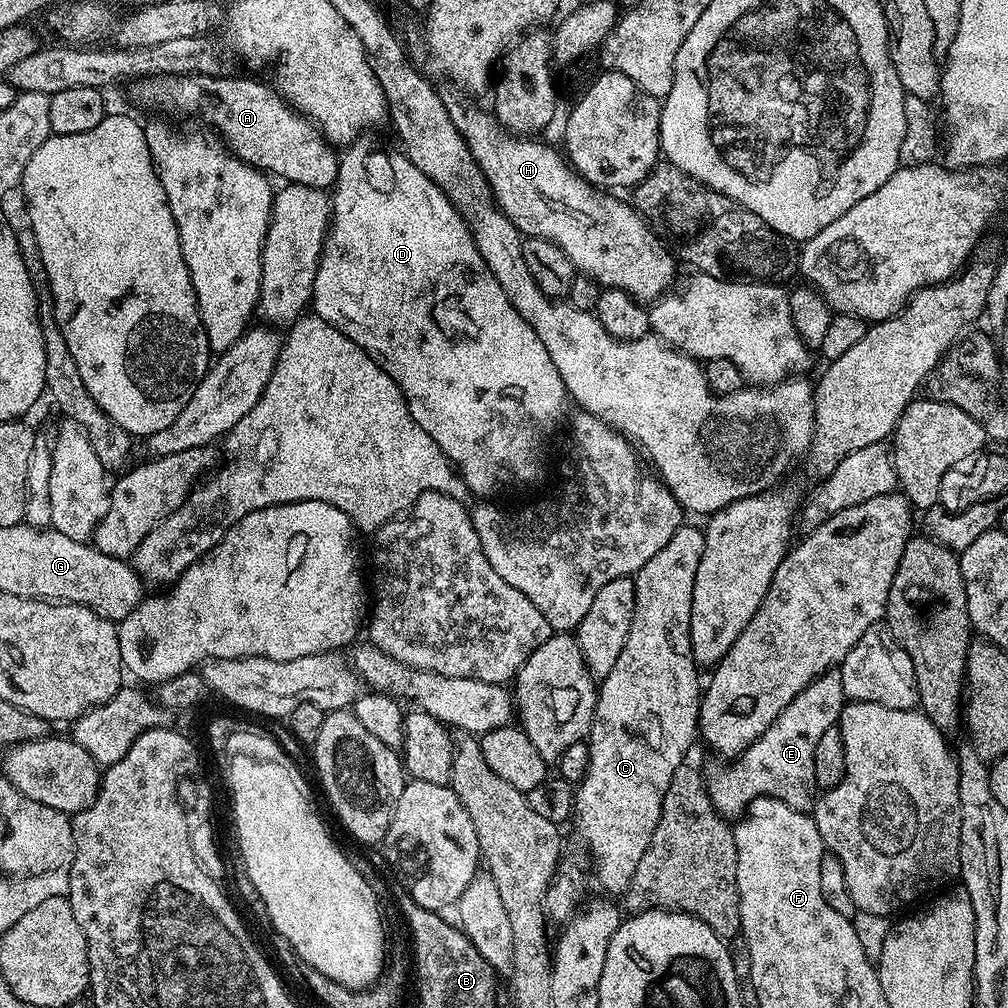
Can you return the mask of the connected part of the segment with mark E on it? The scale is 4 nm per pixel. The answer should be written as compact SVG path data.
M839 671L823 672L810 684L782 714L740 756L731 762L720 762L717 768L706 772L708 797L714 802L718 814L735 822L747 812L750 802L763 796L778 798L799 812L808 812L818 799L814 778L814 750L826 730L837 727L840 711L846 697L842 690Z

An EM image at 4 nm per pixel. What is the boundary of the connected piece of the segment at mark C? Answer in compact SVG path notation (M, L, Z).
M681 526L674 538L670 538L670 542L666 542L666 546L662 546L662 550L658 550L658 554L654 554L654 558L650 558L650 562L646 562L634 577L634 622L630 622L630 634L626 646L622 646L622 654L618 654L618 662L614 662L614 670L610 670L608 677L598 684L596 716L586 737L588 770L575 789L576 841L569 852L567 849L561 855L560 866L544 899L544 911L549 921L571 920L578 908L576 903L587 894L592 884L592 876L602 891L609 892L609 897L616 898L628 891L630 878L634 878L634 870L654 838L674 770L686 763L692 743L697 743L702 672L692 657L690 606L694 598L694 574L698 574L698 562L704 549L704 534L699 527L688 527Z

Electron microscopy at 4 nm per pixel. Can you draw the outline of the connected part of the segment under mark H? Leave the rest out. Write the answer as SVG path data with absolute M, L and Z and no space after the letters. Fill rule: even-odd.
M452 86L449 89L449 92L440 92L446 114L450 114L450 122L454 122L458 134L462 134L468 144L474 162L484 171L484 177L492 188L493 200L504 211L506 218L510 218L517 232L528 238L549 240L557 244L566 258L570 258L573 269L579 275L593 280L601 289L620 288L636 300L655 302L675 285L672 283L676 280L677 257L661 237L661 241L656 237L657 229L627 199L615 200L612 197L615 195L587 184L559 151L556 153L554 149L539 144L539 139L512 135L496 121L489 109L487 112L484 108L471 108L459 88Z

